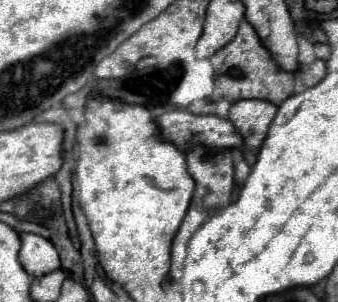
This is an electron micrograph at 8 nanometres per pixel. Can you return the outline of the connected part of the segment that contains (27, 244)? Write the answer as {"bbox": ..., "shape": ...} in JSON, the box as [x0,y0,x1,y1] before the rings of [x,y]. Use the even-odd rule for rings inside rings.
{"bbox":[19,232,61,278],"shape":[[[19,232],[19,238],[21,238],[19,262],[31,276],[39,278],[61,268],[59,254],[49,240],[29,232]]]}

